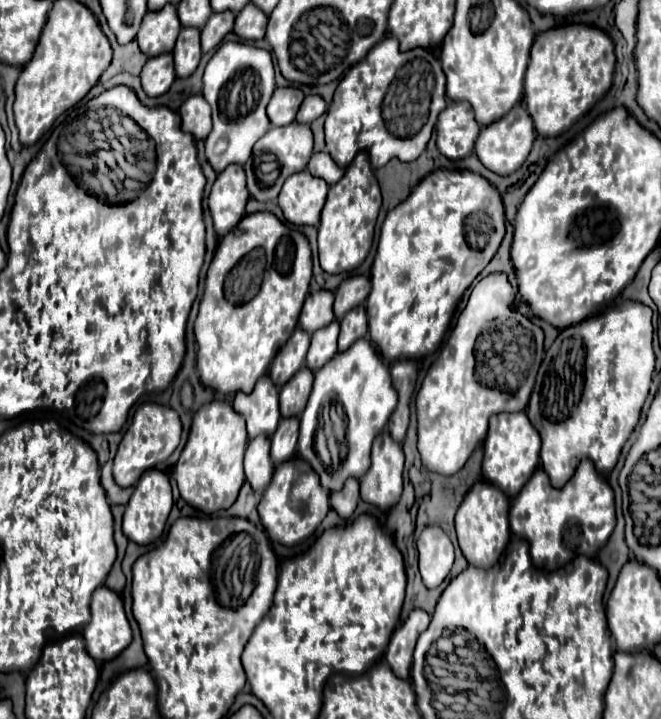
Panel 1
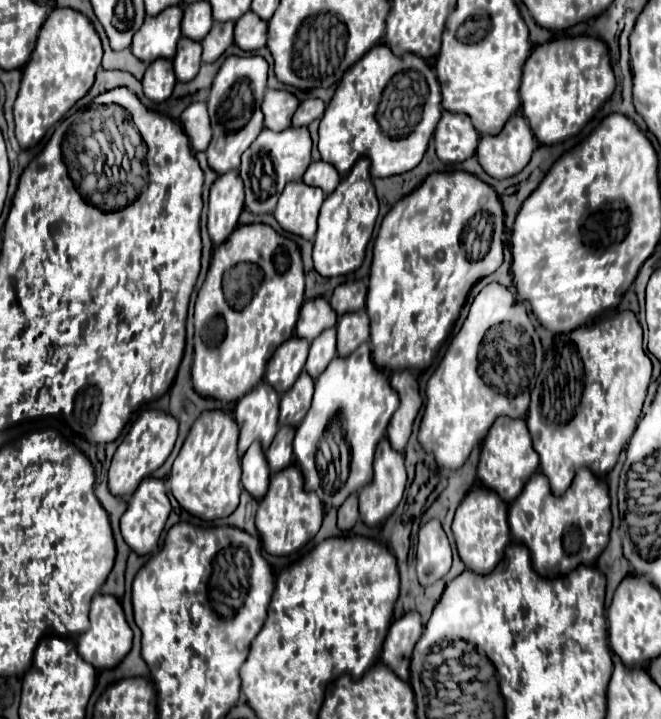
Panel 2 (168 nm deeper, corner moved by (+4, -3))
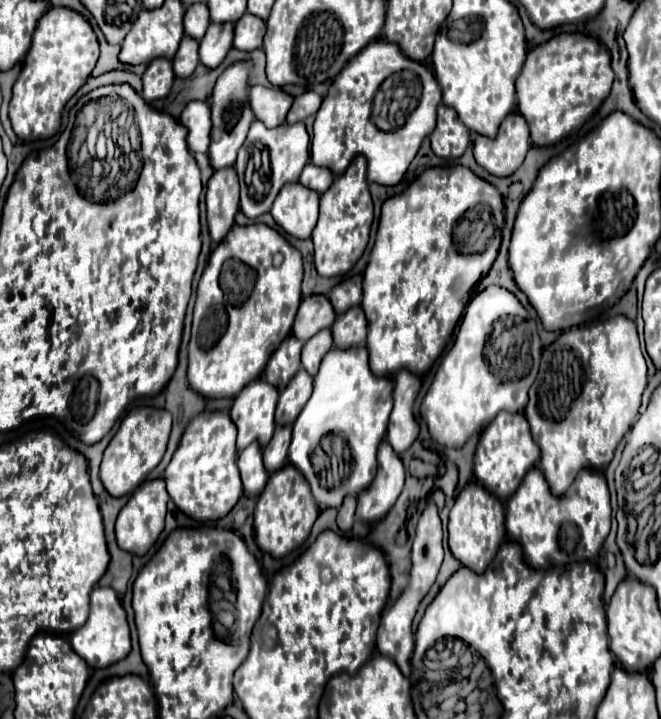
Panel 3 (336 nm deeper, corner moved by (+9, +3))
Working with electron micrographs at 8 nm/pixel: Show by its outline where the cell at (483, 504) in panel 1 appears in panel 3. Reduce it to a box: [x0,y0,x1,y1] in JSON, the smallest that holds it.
[448,482,506,574]

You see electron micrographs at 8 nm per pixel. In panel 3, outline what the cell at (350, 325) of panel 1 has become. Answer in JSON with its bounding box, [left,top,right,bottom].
[332,306,368,348]

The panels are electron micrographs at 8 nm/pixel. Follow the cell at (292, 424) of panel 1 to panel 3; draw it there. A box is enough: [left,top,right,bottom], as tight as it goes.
[264,426,292,474]

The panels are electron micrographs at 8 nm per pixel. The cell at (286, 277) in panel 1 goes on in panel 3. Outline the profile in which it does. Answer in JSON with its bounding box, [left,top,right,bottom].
[188,224,304,398]

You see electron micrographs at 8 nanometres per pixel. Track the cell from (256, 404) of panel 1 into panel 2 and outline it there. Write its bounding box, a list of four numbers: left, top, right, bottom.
[235,382,279,454]

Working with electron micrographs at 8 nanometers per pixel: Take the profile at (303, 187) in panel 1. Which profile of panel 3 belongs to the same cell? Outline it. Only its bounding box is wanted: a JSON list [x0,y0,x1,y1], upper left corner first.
[270,182,320,238]

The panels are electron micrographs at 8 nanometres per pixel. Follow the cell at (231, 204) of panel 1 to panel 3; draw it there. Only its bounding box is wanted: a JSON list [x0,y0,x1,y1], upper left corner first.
[206,166,240,244]

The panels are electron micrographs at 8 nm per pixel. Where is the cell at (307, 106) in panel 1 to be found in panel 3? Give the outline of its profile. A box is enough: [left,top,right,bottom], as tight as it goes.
[288,92,322,124]

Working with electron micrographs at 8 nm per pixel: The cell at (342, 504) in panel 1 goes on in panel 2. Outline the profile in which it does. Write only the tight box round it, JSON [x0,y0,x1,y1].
[337,494,359,530]

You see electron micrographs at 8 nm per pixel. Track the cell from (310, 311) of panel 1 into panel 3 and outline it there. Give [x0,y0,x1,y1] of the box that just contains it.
[292,296,334,342]

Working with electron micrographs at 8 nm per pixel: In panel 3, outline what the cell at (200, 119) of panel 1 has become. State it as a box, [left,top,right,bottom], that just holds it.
[180,102,210,152]

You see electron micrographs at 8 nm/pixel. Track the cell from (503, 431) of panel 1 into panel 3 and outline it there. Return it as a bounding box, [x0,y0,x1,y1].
[474,412,540,502]

